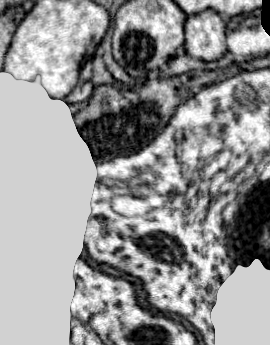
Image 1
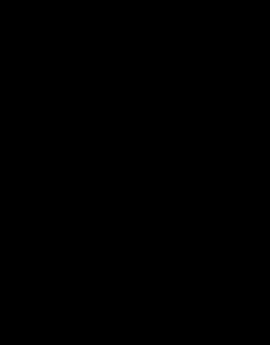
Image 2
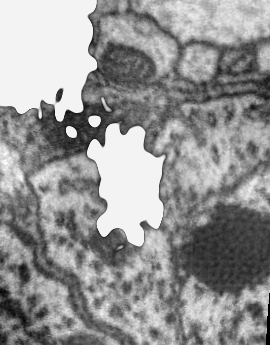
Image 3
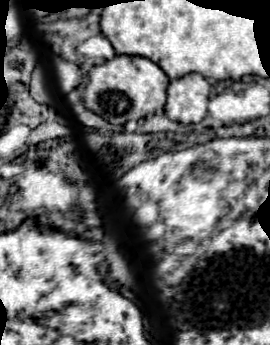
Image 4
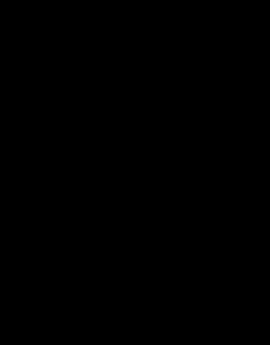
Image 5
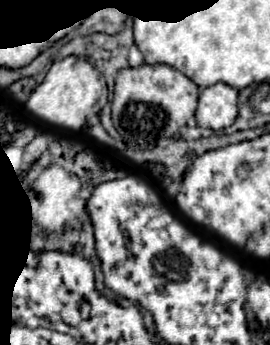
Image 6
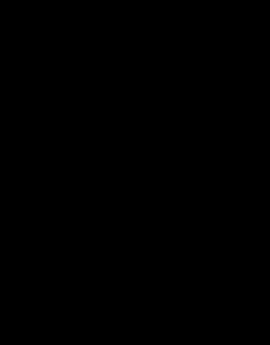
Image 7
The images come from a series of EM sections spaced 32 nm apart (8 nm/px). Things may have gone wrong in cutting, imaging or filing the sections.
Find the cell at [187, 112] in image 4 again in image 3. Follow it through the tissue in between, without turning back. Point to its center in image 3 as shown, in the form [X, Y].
[200, 62]

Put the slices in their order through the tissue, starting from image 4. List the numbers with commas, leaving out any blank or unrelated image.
4, 1, 6, 3

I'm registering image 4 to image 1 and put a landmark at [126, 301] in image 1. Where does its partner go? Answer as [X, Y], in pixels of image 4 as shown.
[132, 329]

